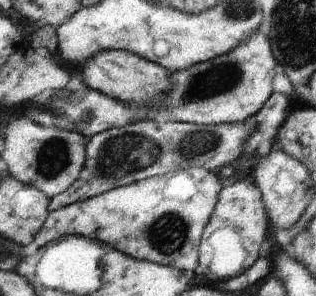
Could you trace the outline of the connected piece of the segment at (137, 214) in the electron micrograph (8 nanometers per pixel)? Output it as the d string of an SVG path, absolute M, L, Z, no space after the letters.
M195 169L194 172L191 172L189 170L182 170L175 173L165 173L165 175L142 179L141 181L132 183L131 185L126 185L123 187L118 187L117 189L112 189L111 191L106 191L105 193L92 197L91 199L86 199L85 201L77 201L77 203L72 203L71 205L62 207L57 211L49 211L47 214L47 219L45 219L44 227L41 227L39 233L35 235L34 244L38 248L41 248L43 246L46 246L47 243L51 243L51 241L57 241L58 239L61 239L61 237L65 237L65 235L90 237L91 239L97 239L97 241L101 241L101 243L107 243L107 245L111 245L111 247L119 251L119 253L123 253L123 255L127 255L127 257L132 257L136 260L145 260L162 266L176 267L182 272L185 271L185 269L191 269L191 271L194 271L196 267L200 265L198 261L200 239L202 238L205 226L207 225L207 222L209 221L209 218L213 213L221 188L221 180L218 176L218 173L205 171L205 169Z

